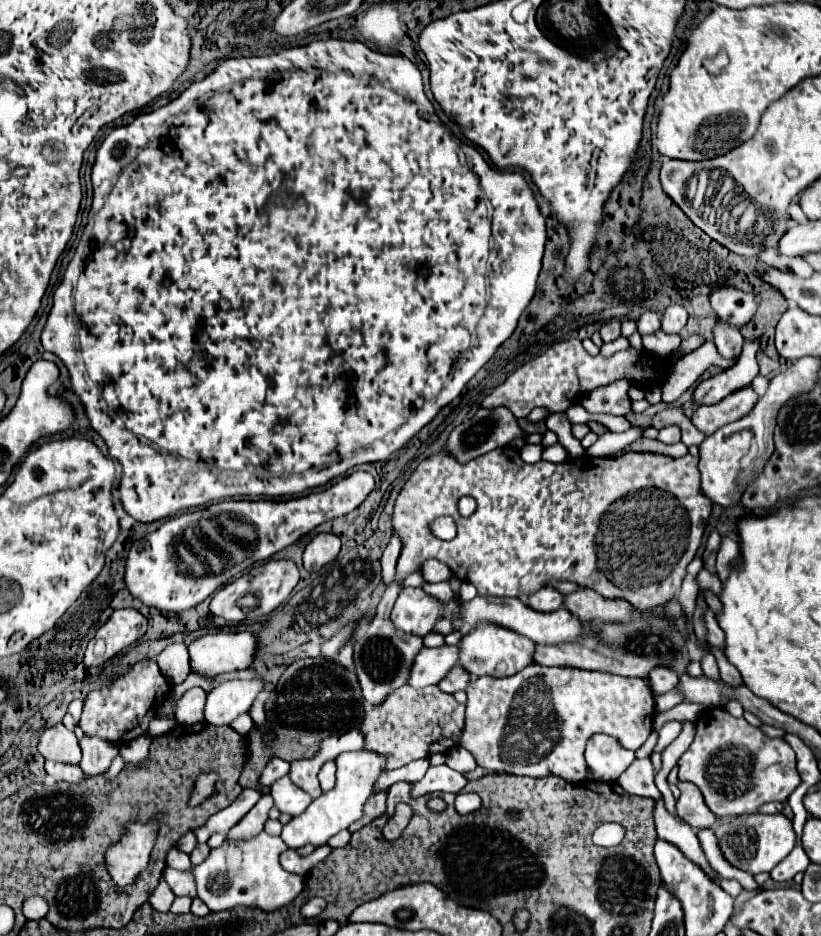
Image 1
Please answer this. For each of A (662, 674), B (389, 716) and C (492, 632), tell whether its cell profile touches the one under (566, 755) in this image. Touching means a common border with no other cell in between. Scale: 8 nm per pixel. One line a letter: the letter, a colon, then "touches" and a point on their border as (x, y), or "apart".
A: touches (651, 690)
B: touches (464, 724)
C: touches (503, 677)

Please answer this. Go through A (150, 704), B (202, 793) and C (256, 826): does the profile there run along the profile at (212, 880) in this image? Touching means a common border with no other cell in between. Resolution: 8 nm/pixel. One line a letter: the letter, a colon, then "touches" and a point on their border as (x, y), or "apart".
A: apart
B: apart
C: touches (245, 839)

